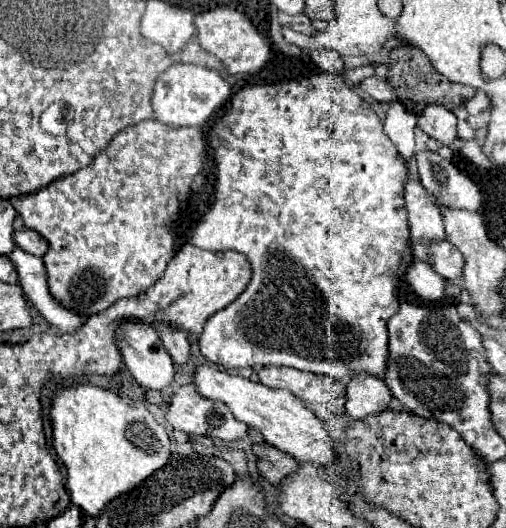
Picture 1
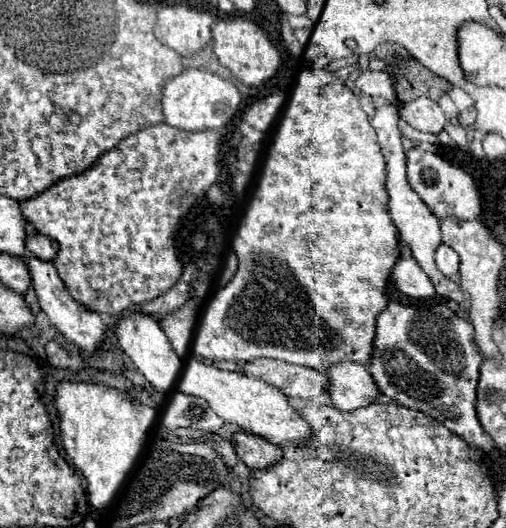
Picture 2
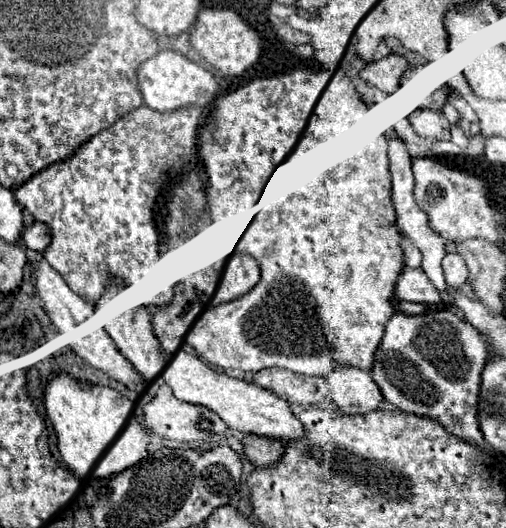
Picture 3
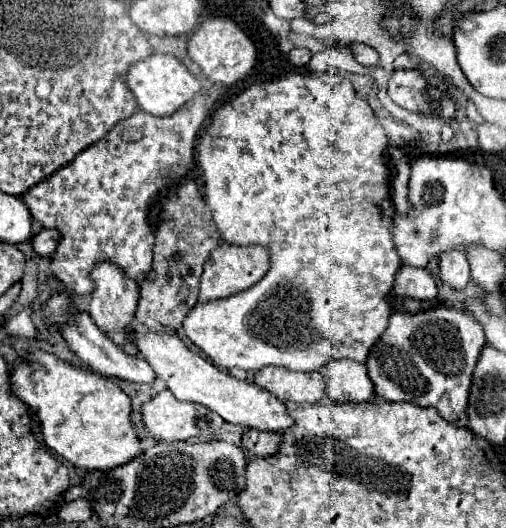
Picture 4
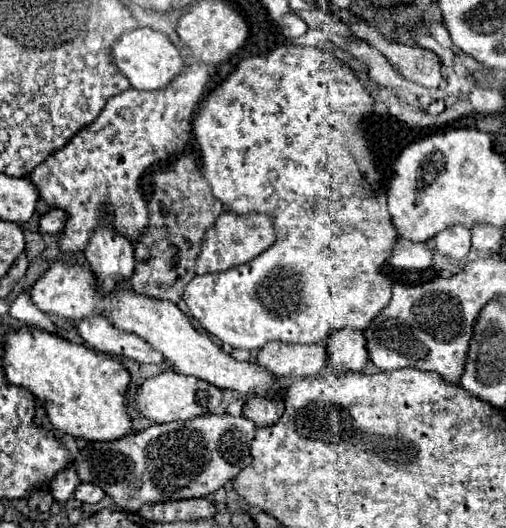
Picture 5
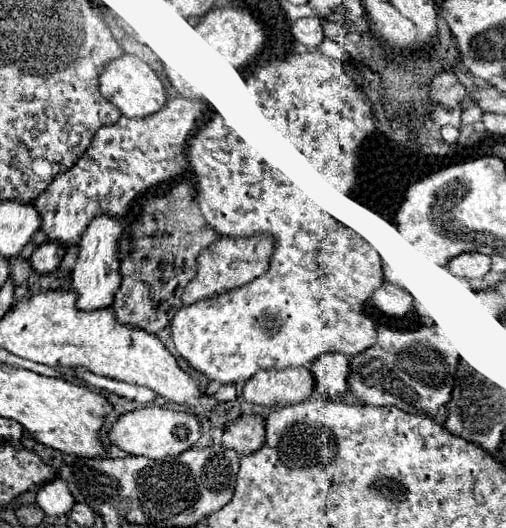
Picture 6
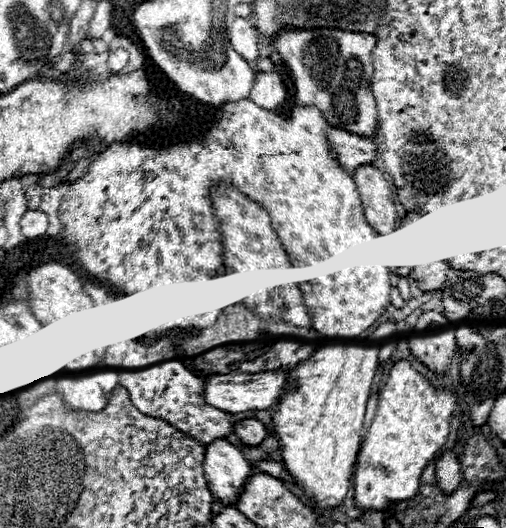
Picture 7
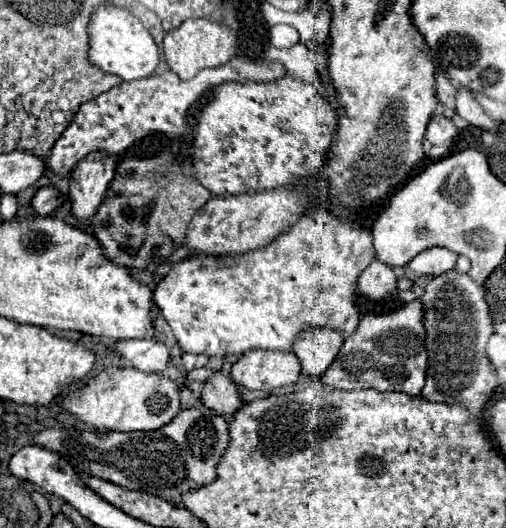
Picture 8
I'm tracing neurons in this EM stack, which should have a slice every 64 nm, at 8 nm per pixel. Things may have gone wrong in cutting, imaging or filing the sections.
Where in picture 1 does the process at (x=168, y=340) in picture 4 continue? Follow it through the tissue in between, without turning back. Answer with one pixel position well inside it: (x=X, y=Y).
(x=285, y=423)

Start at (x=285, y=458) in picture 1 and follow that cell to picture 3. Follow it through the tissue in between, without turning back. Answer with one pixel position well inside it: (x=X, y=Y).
(x=263, y=452)

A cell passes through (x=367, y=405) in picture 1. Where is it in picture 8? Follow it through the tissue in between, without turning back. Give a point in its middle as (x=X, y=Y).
(x=318, y=351)

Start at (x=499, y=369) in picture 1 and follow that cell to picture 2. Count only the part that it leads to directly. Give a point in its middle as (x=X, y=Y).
(x=482, y=258)

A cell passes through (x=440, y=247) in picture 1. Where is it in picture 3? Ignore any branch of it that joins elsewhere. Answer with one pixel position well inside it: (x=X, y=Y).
(x=456, y=274)

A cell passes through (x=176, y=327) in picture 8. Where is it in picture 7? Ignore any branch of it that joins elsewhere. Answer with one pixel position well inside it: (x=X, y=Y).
(x=143, y=213)

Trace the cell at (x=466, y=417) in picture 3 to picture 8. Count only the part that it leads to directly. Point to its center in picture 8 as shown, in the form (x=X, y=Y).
(x=391, y=353)

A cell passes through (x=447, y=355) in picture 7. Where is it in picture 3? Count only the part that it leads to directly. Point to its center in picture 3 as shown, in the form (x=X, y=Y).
(x=177, y=420)

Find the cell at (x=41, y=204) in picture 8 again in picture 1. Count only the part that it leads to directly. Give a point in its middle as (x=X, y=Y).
(x=27, y=240)

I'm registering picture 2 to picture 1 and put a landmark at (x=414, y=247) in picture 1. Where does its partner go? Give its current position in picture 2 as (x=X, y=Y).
(x=405, y=243)

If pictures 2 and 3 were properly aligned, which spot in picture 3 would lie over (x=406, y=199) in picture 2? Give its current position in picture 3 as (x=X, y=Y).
(x=415, y=209)

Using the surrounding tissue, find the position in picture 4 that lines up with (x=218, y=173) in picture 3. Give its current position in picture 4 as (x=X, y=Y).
(x=218, y=181)

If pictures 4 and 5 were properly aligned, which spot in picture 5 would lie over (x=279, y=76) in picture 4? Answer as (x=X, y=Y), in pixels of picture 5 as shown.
(x=273, y=50)

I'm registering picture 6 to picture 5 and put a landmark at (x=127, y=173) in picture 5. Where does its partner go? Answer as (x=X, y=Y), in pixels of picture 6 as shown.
(x=123, y=202)

